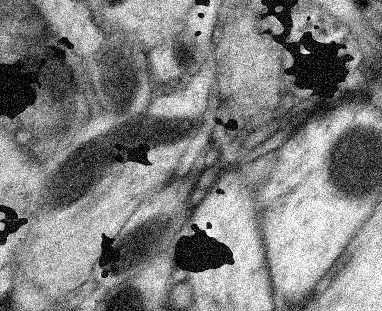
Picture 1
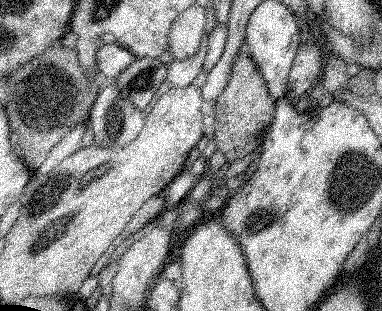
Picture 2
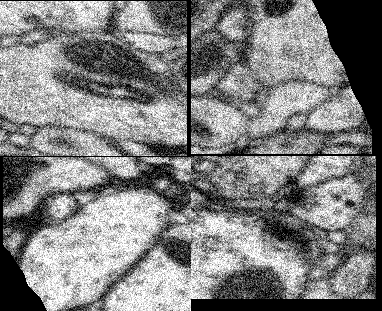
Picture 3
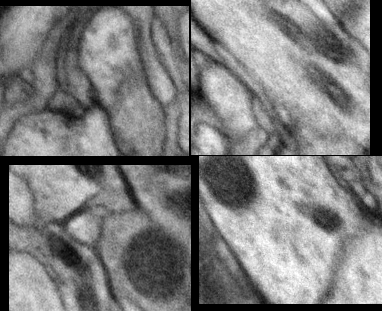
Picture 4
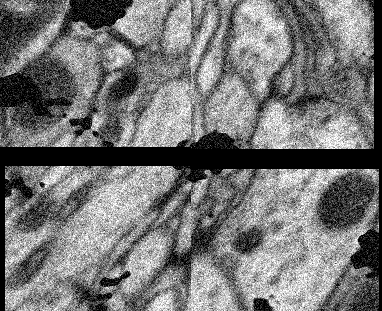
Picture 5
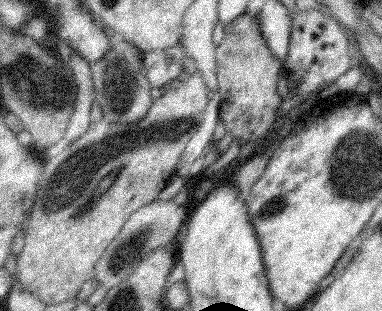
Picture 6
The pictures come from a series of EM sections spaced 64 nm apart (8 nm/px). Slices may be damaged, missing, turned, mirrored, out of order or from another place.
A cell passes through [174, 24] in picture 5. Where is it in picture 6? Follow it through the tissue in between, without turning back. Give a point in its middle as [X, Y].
[196, 41]

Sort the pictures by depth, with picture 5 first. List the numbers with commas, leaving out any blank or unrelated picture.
5, 4, 2, 3, 6, 1

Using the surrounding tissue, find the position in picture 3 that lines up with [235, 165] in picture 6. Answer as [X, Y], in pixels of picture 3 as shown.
[197, 186]

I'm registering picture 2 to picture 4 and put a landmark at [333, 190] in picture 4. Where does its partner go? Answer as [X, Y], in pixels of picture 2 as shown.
[247, 197]

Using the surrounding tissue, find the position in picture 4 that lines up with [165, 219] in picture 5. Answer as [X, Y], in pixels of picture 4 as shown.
[208, 53]

